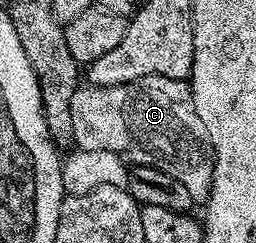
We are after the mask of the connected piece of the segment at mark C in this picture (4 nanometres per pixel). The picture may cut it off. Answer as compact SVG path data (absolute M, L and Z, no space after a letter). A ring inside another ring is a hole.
M143 76L139 80L114 86L81 84L71 97L70 104L76 149L115 152L115 156L122 158L130 167L159 168L159 172L175 176L175 180L179 180L179 184L183 184L183 188L191 192L194 203L204 203L209 196L213 179L213 151L208 132L191 108L192 98L193 90L184 78Z

